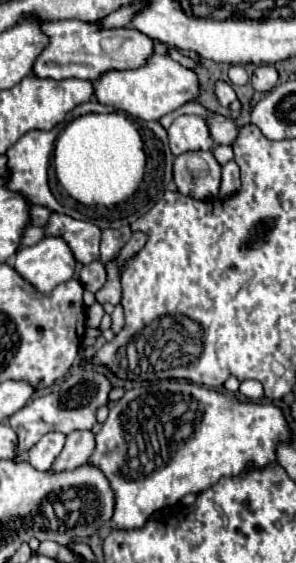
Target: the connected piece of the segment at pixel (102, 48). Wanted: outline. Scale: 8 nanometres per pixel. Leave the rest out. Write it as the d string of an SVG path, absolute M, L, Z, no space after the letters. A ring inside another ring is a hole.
M55 20L45 22L43 32L49 36L49 46L37 58L33 70L39 78L81 78L97 80L107 70L127 70L139 68L153 54L153 42L139 30L103 30L97 24L87 24L81 20Z

